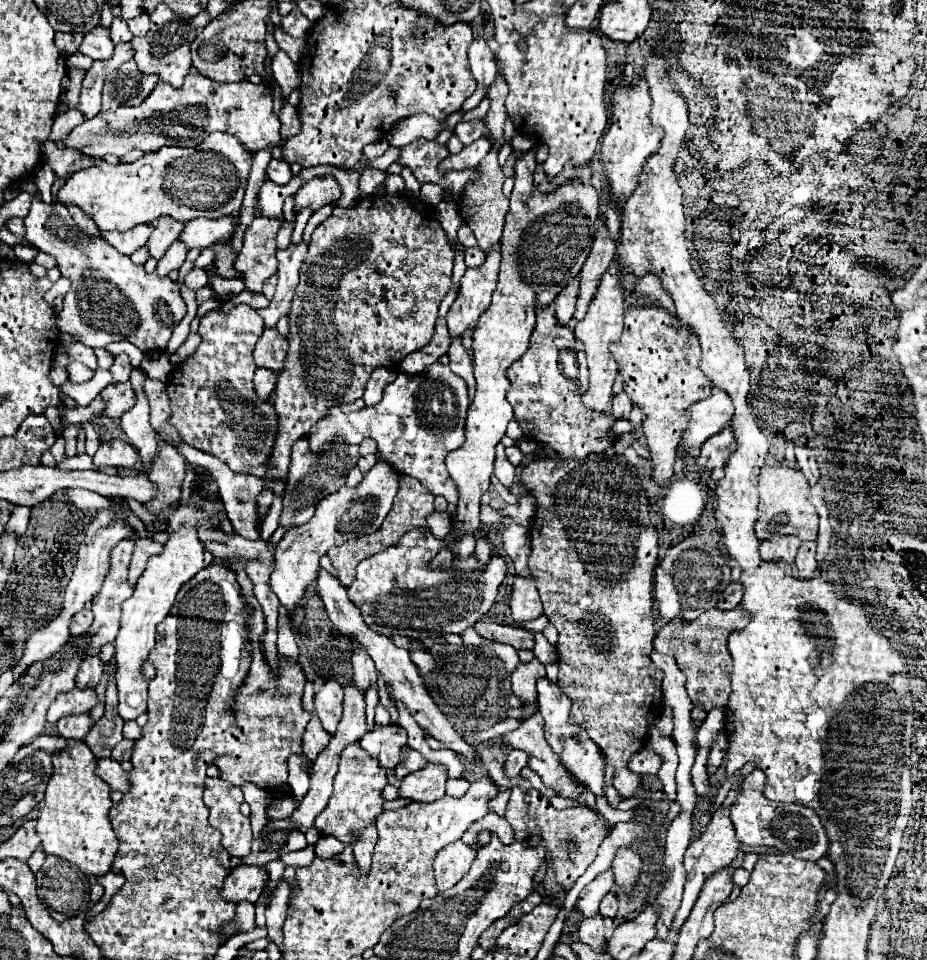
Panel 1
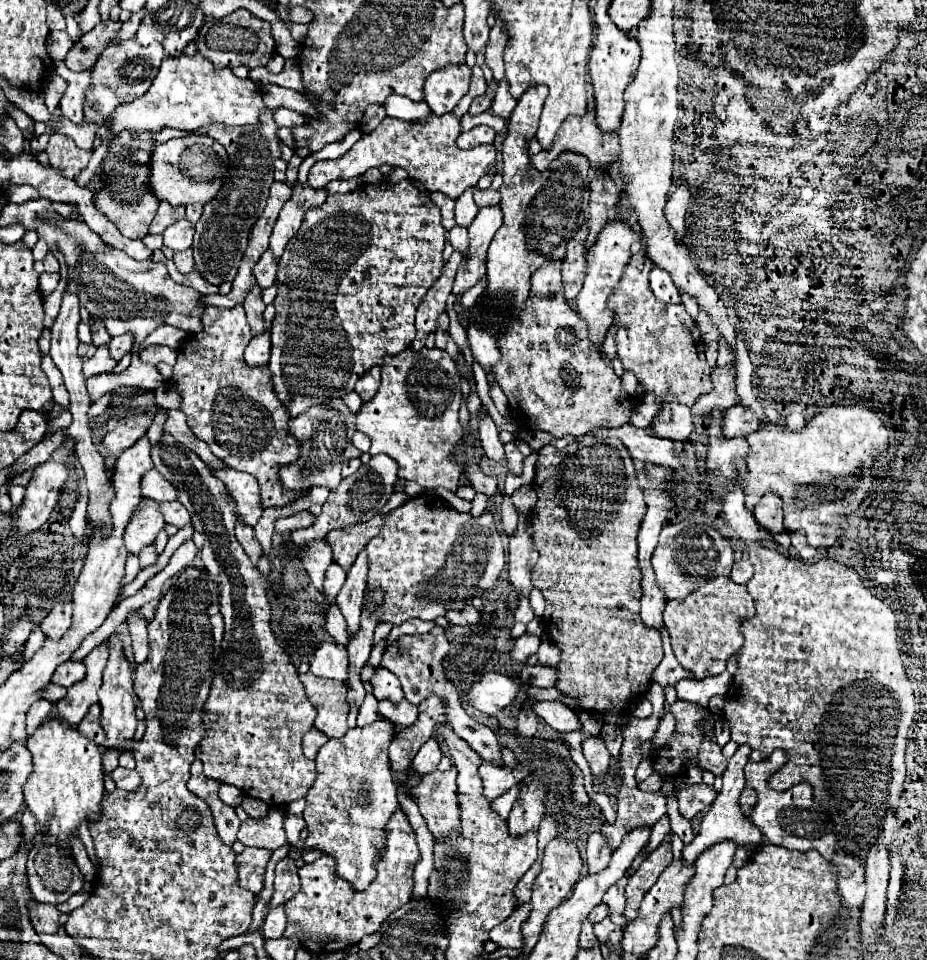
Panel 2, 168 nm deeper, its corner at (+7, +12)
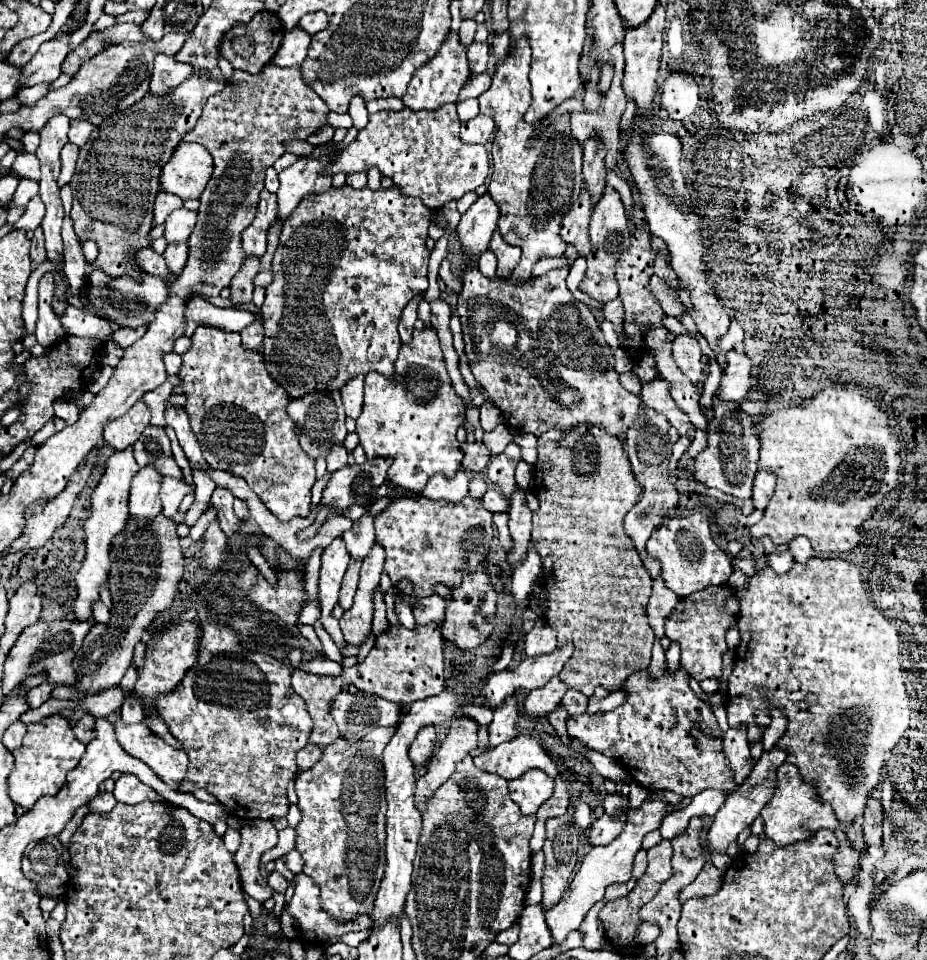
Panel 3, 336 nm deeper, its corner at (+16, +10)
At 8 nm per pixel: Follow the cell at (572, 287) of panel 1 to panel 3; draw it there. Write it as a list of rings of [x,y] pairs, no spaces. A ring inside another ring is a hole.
[[[582,190],[580,198],[574,202],[570,212],[562,220],[560,236],[566,244],[572,244],[580,256],[586,256],[590,252],[590,240],[588,240],[588,222],[590,222],[590,194]]]

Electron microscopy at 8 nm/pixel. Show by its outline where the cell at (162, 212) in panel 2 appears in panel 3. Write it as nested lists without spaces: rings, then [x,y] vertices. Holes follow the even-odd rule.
[[[158,192],[156,202],[154,202],[154,226],[164,224],[164,220],[168,218],[170,212],[174,212],[176,208],[182,206],[182,200],[174,194],[166,194],[166,192]]]

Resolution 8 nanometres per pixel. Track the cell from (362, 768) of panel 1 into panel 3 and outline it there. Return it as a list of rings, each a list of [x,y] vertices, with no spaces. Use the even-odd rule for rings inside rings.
[[[378,728],[362,740],[338,738],[322,750],[322,758],[312,768],[298,772],[296,778],[298,808],[302,812],[302,820],[296,826],[296,850],[304,858],[304,874],[314,878],[322,890],[322,908],[336,920],[352,920],[358,914],[370,914],[384,874],[386,798],[382,750],[392,738],[392,732],[394,728]]]

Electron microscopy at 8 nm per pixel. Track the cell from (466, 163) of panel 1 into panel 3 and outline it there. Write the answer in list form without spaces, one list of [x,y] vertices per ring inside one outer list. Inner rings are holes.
[[[478,114],[476,118],[462,124],[462,140],[466,144],[486,144],[492,136],[492,130],[494,130],[494,120],[484,114]]]

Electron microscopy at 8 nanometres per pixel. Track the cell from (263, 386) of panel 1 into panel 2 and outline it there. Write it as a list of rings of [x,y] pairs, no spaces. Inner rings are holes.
[[[257,334],[251,338],[249,346],[245,348],[245,362],[249,366],[263,366],[269,362],[269,348],[271,348],[271,334]]]

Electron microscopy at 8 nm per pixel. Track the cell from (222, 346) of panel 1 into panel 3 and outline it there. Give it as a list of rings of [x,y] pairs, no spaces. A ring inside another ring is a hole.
[[[198,326],[192,336],[192,346],[182,354],[182,368],[176,374],[186,396],[184,410],[190,416],[192,432],[204,452],[206,462],[212,468],[232,472],[248,482],[248,486],[258,494],[258,498],[268,506],[268,510],[282,522],[294,516],[310,514],[310,488],[314,484],[314,458],[304,454],[298,444],[294,422],[286,414],[288,396],[282,386],[278,386],[266,372],[264,360],[258,352],[246,350],[240,342],[238,332],[224,332],[212,326]]]

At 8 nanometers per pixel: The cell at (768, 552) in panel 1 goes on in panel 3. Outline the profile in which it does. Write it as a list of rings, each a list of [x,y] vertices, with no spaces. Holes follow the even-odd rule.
[[[760,470],[756,474],[756,480],[754,480],[754,494],[752,494],[752,500],[754,500],[754,508],[766,508],[772,494],[774,494],[774,482],[776,482],[776,476],[768,470]]]

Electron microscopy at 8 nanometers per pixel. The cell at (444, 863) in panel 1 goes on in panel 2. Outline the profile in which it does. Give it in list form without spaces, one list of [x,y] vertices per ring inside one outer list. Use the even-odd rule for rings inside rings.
[[[451,766],[447,772],[429,772],[413,786],[417,806],[425,818],[431,834],[445,838],[457,830],[457,768]]]

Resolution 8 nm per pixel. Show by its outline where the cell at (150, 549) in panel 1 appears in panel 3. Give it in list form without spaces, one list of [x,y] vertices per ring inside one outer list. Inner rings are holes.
[[[140,468],[140,472],[132,480],[130,490],[130,516],[132,518],[144,518],[152,520],[152,516],[158,516],[162,512],[162,504],[158,498],[162,474],[158,474],[154,468]]]

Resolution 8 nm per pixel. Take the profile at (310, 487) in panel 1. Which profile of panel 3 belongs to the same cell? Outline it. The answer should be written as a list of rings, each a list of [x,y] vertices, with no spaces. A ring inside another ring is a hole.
[[[318,392],[318,394],[302,396],[298,400],[290,400],[290,404],[288,404],[288,416],[296,424],[296,432],[298,432],[302,450],[308,456],[312,456],[312,458],[328,456],[328,452],[334,446],[342,446],[344,444],[344,438],[348,434],[348,430],[344,426],[346,414],[344,414],[340,392]]]

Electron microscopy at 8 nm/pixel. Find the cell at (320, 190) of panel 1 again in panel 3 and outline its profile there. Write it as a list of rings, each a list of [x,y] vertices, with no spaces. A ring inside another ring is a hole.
[[[444,104],[432,112],[404,108],[402,112],[372,114],[368,126],[358,132],[356,140],[326,164],[326,174],[366,172],[370,166],[376,166],[382,176],[392,178],[402,188],[402,194],[420,198],[428,208],[440,208],[448,200],[458,200],[466,192],[476,190],[486,182],[490,172],[486,148],[460,140],[456,104]]]

